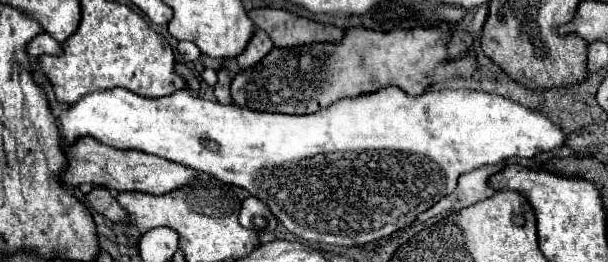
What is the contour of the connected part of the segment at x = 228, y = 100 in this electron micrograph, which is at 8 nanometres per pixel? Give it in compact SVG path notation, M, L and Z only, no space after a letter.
M224 68L218 70L218 82L214 86L214 96L220 104L232 104L232 96L230 96L230 76Z

